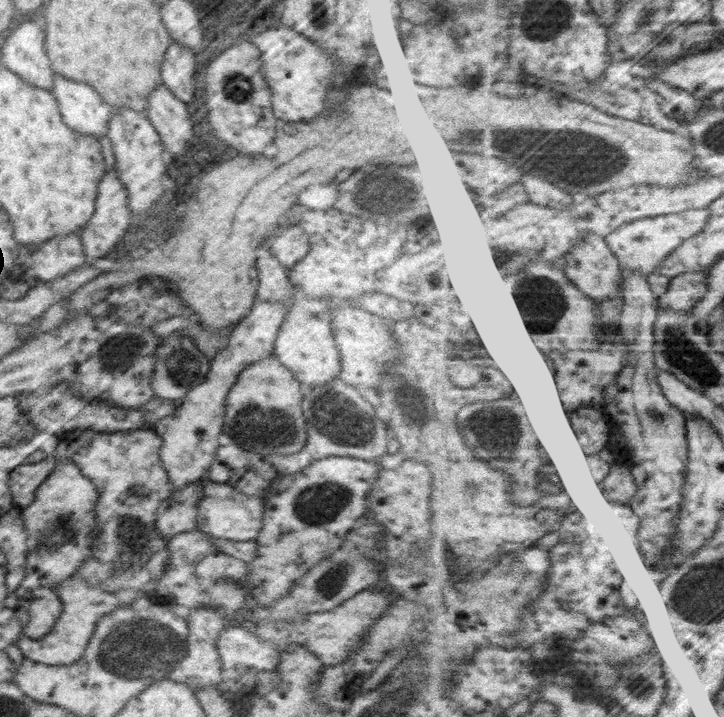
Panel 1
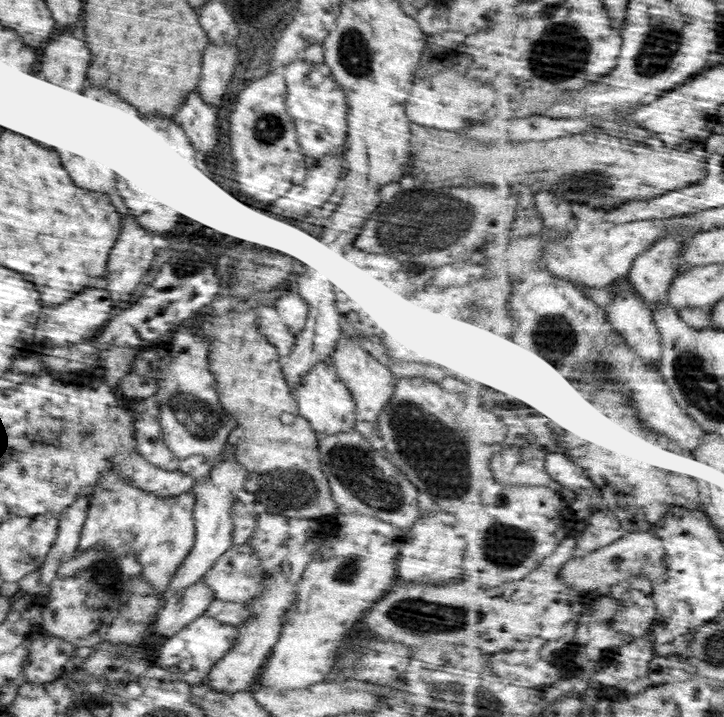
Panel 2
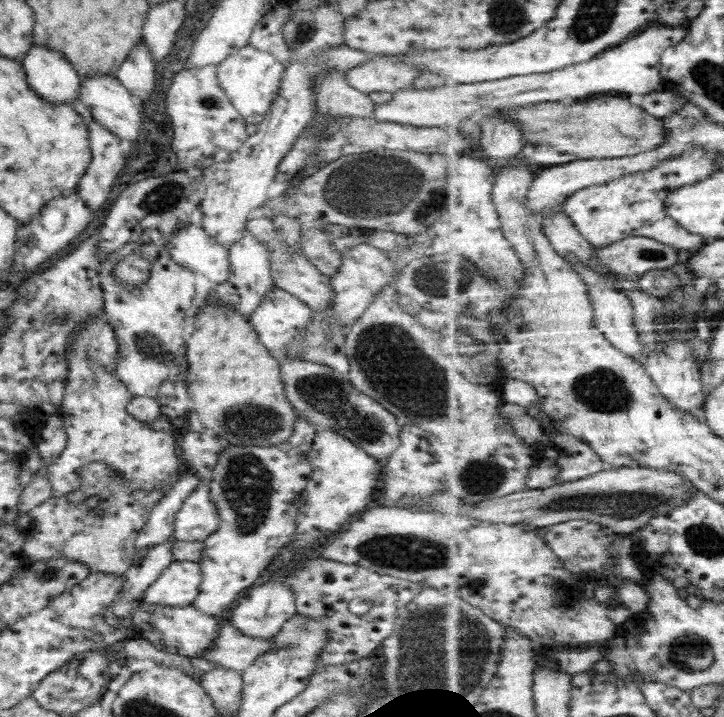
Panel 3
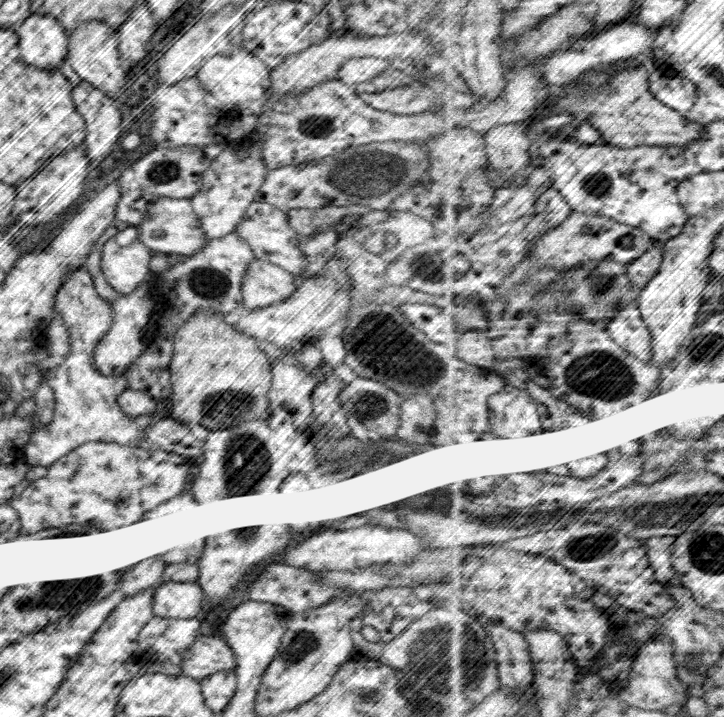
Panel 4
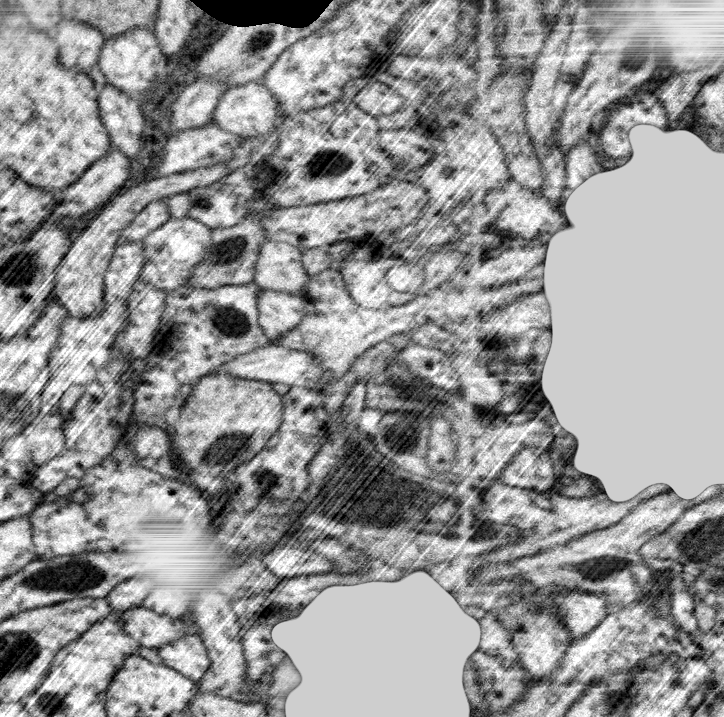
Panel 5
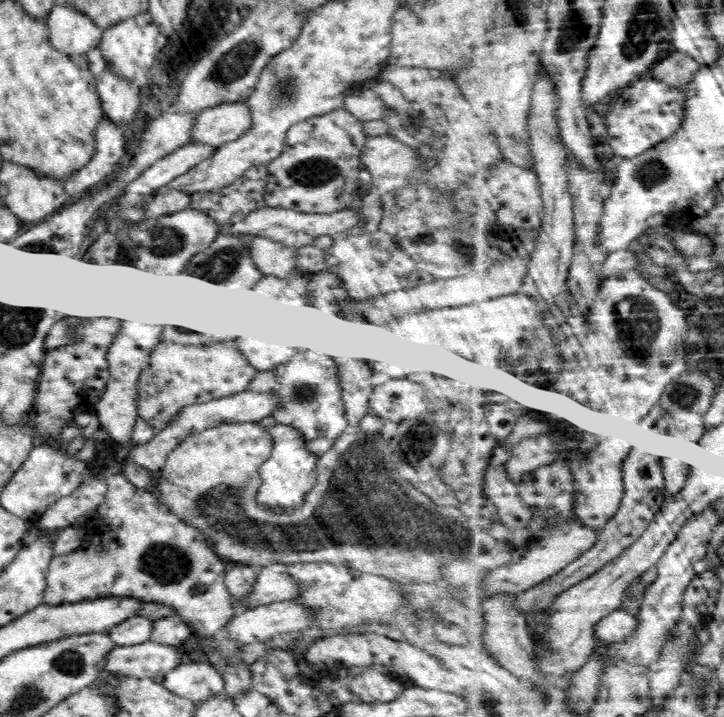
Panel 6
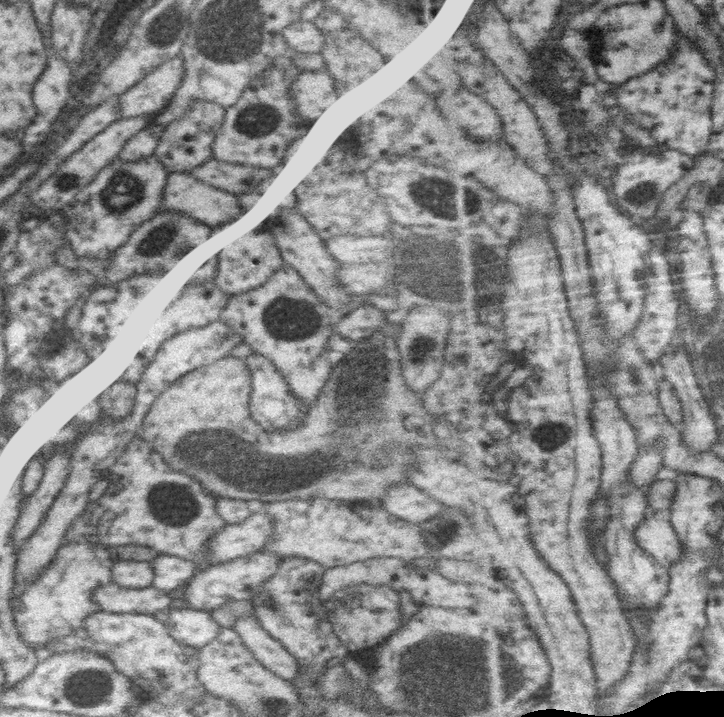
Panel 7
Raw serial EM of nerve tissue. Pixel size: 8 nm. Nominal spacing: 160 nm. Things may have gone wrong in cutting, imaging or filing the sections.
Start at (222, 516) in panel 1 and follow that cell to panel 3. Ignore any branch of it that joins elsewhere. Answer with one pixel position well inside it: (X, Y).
(196, 520)

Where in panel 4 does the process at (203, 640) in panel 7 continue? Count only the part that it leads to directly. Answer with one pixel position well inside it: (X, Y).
(207, 655)

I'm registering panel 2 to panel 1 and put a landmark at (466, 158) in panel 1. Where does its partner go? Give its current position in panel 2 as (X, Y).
(480, 196)

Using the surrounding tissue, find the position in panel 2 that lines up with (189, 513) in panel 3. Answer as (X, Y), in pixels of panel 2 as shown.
(208, 577)

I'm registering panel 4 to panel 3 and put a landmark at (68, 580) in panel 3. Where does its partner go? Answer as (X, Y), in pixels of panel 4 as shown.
(73, 603)

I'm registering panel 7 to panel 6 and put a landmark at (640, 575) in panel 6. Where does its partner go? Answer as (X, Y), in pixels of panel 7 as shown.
(647, 480)

